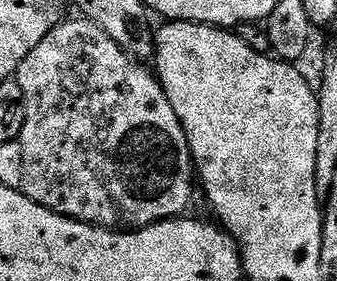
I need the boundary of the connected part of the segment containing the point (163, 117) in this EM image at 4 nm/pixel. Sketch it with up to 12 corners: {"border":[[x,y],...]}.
{"border":[[96,23],[21,61],[21,188],[108,229],[197,187],[169,97]]}

